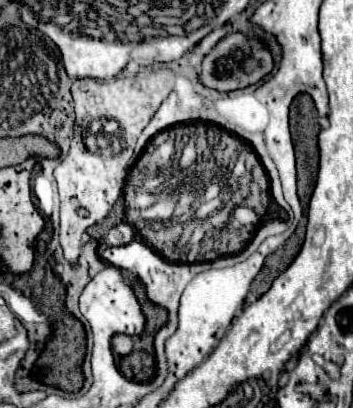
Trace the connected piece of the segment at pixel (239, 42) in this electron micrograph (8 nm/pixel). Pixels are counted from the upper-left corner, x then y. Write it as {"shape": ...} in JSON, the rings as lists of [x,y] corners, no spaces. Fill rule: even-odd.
{"shape":[[[229,34],[223,40],[219,40],[215,44],[215,48],[203,58],[201,64],[201,84],[207,88],[215,88],[221,92],[229,92],[229,90],[237,90],[237,88],[245,88],[249,84],[257,84],[261,82],[273,68],[273,58],[269,54],[269,50],[263,46],[263,42],[257,42],[257,48],[251,50],[247,46],[247,36],[243,34]]]}

